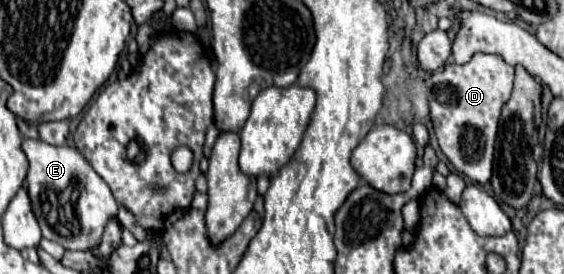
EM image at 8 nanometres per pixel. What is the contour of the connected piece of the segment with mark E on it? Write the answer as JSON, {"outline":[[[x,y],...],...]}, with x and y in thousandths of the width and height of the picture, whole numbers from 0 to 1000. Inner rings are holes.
{"outline":[[[43,511],[39,547],[50,569],[50,708],[57,766],[74,832],[74,861],[110,891],[117,912],[163,912],[181,883],[184,832],[209,781],[209,745],[191,672],[124,533],[89,533],[74,511]]]}

